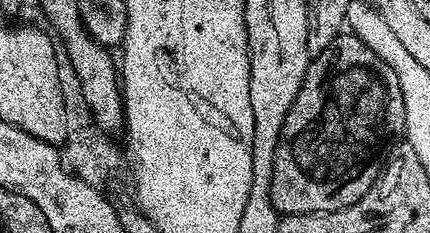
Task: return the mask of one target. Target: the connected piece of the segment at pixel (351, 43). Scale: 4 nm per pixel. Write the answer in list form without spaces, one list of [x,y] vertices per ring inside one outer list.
[[[341,34],[325,52],[309,63],[298,98],[286,114],[284,128],[274,154],[270,198],[277,212],[301,216],[311,212],[333,212],[354,206],[376,185],[394,145],[405,135],[406,106],[398,86],[398,74],[378,58],[365,42],[353,34]]]

